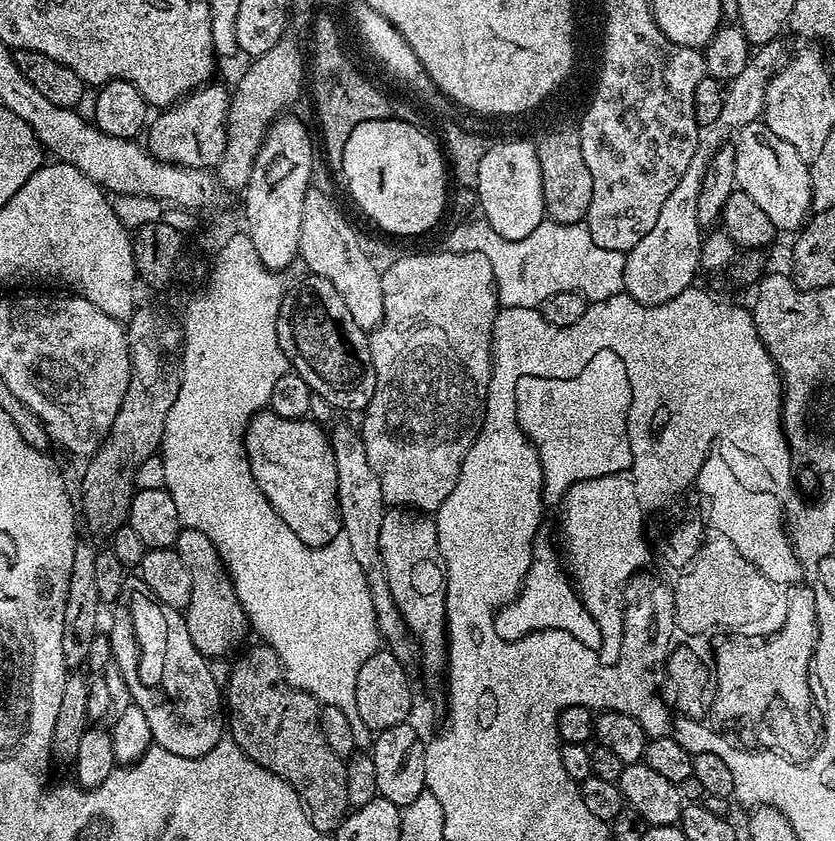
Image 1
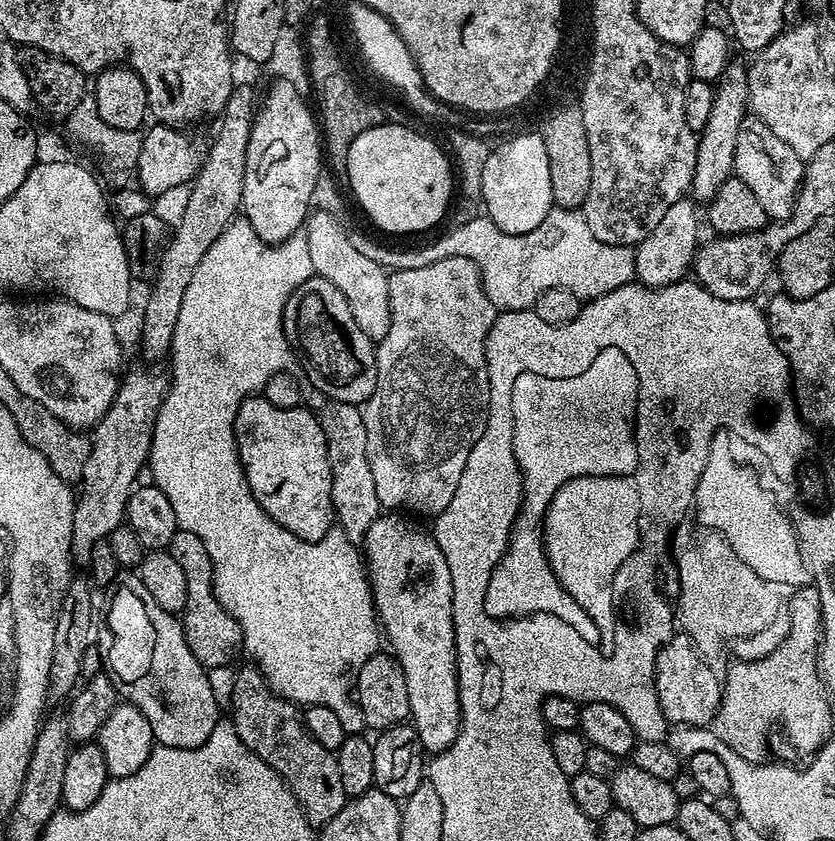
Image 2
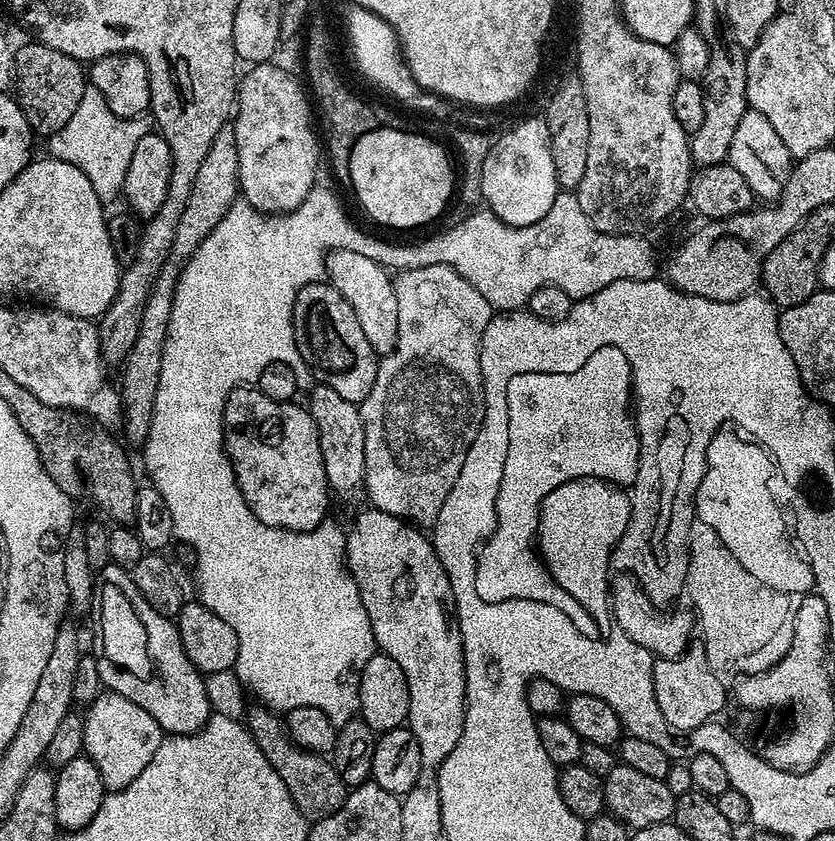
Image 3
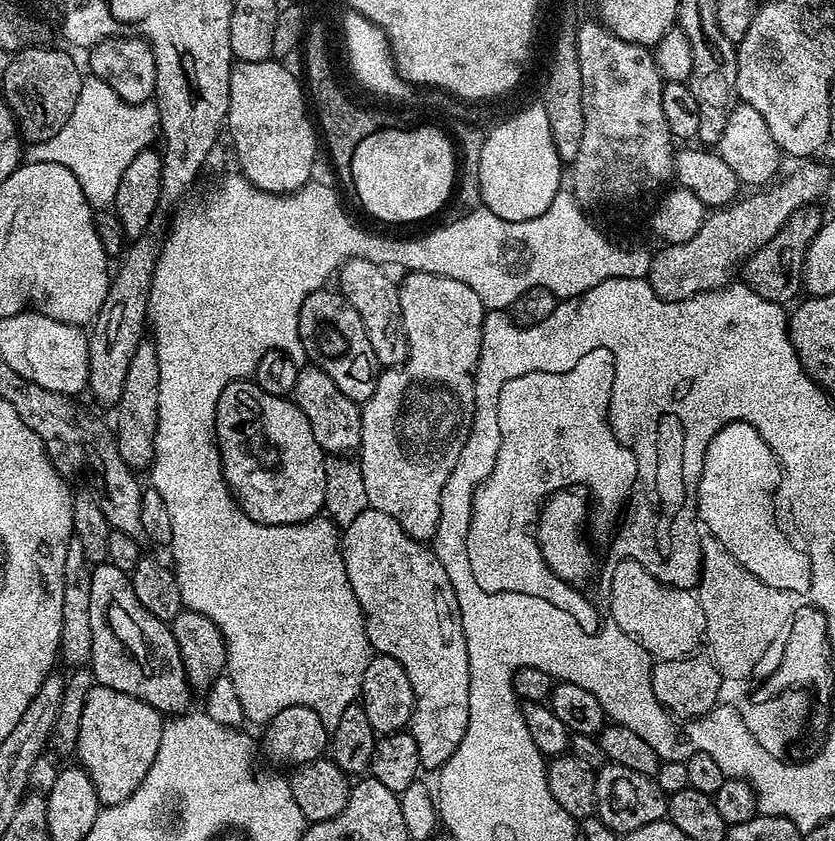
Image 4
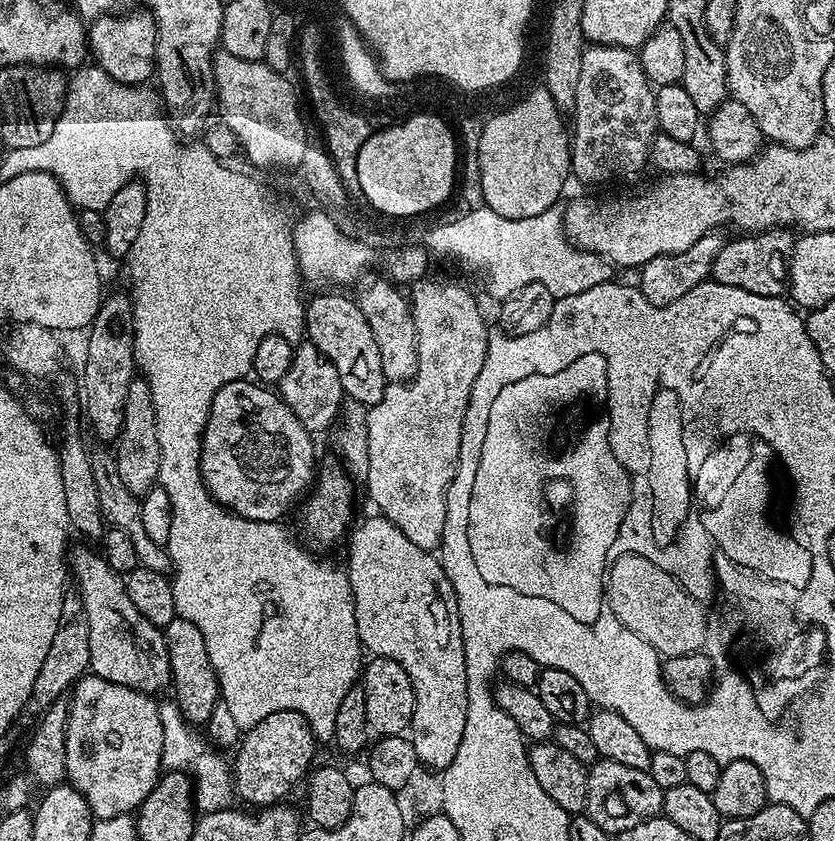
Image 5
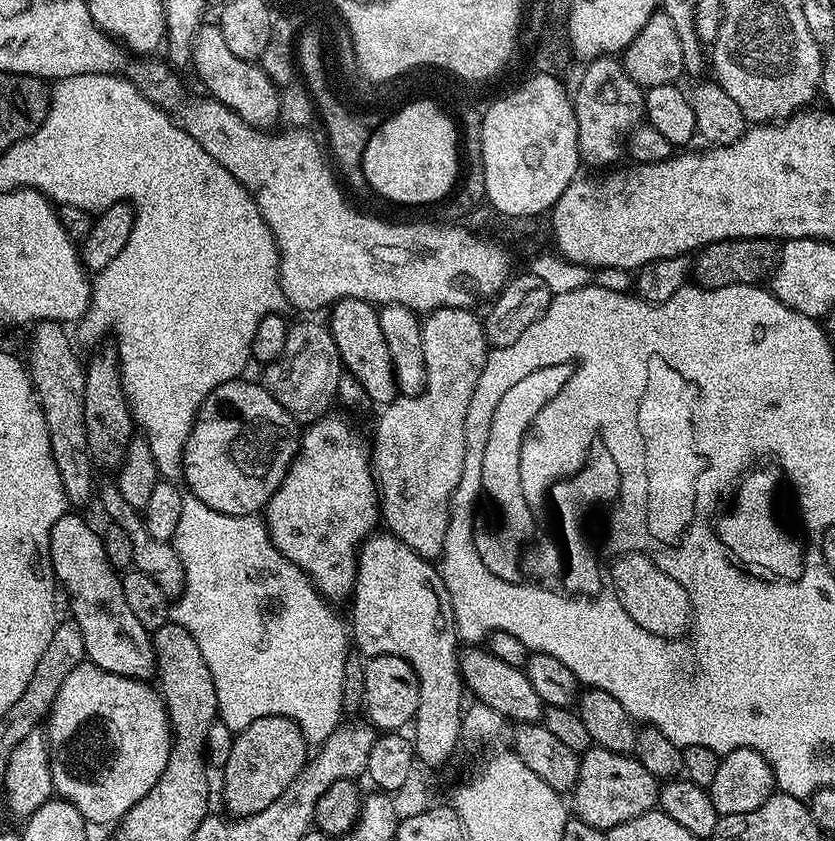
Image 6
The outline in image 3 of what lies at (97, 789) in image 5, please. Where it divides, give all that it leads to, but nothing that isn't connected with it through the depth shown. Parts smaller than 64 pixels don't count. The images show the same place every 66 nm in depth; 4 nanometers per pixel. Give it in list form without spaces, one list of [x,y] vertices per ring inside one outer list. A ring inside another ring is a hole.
[[[101,691],[87,707],[83,751],[100,767],[105,789],[130,786],[130,782],[134,782],[134,778],[138,778],[138,774],[150,766],[161,739],[158,722],[154,722],[154,718],[150,718],[142,706],[130,702],[130,698],[122,698],[122,694]]]

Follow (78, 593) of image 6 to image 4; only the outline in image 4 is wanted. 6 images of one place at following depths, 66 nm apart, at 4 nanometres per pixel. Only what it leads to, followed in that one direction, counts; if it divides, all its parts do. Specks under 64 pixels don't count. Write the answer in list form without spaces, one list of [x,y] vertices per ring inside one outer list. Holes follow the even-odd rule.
[[[107,562],[92,568],[90,628],[93,631],[90,667],[99,687],[130,694],[161,714],[189,711],[194,689],[188,685],[171,627],[154,618],[154,614],[138,602],[129,573]]]

